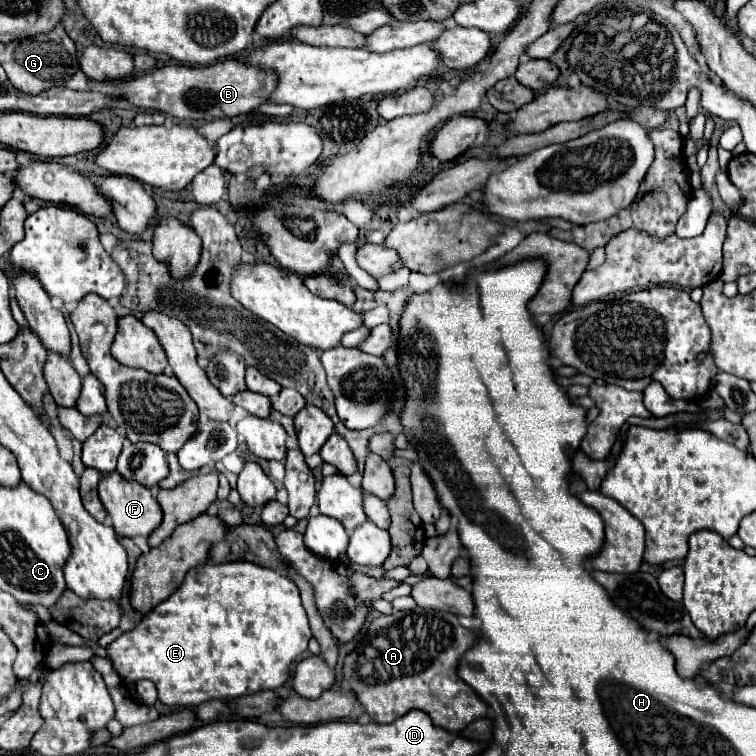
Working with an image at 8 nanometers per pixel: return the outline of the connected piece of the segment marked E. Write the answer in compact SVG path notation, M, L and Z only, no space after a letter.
M231 561L231 563L221 563L221 565L205 563L201 567L193 567L187 573L181 587L167 601L159 603L149 615L145 615L141 619L141 623L135 629L131 629L131 631L123 633L121 637L117 637L111 645L107 645L105 651L107 651L115 671L125 683L130 684L139 681L139 679L149 679L149 681L155 683L161 703L195 707L195 705L199 705L203 701L211 701L211 699L233 699L233 697L241 697L241 695L257 693L257 691L265 691L265 689L279 689L289 679L291 665L307 651L307 643L309 643L311 637L313 635L311 635L311 629L309 629L307 613L305 613L305 609L301 605L301 593L299 593L297 585L289 577L279 575L277 571L267 569L267 567L247 563L247 561Z

